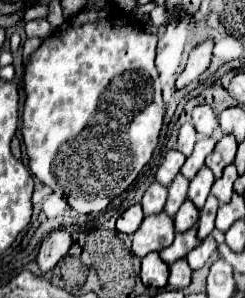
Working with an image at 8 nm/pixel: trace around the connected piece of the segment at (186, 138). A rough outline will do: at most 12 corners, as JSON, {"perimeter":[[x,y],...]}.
{"perimeter":[[188,122],[180,128],[176,148],[190,156],[198,134]]}

